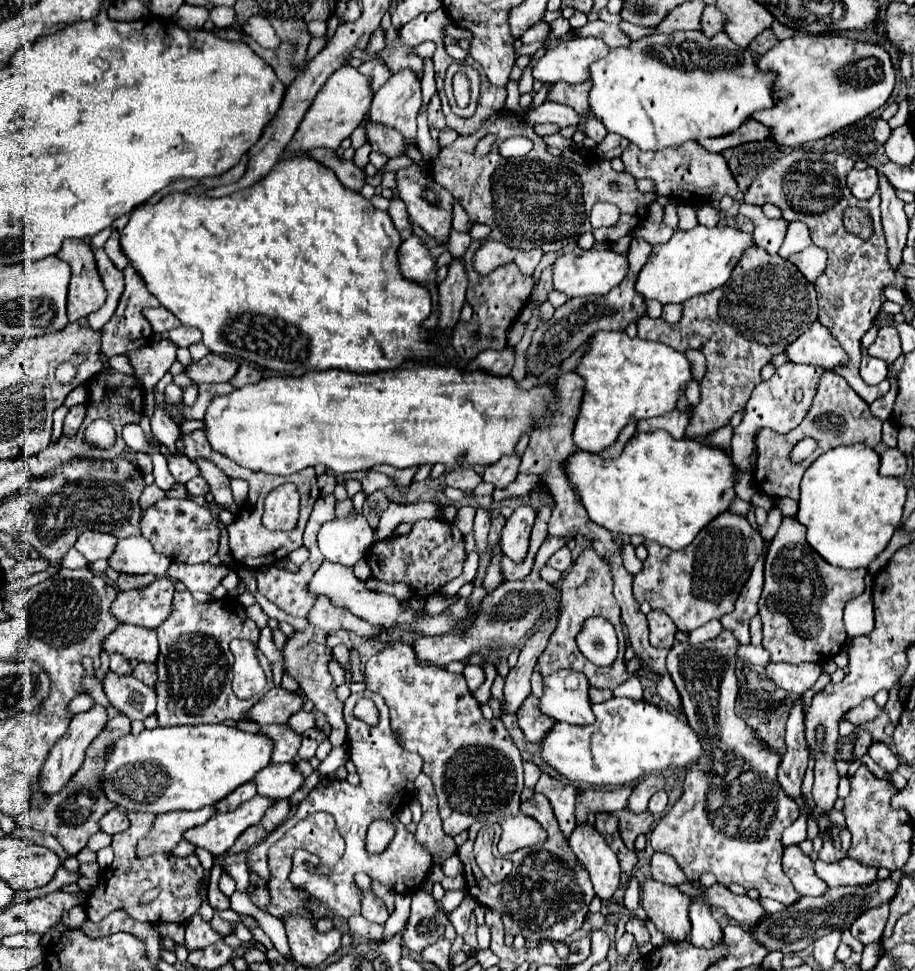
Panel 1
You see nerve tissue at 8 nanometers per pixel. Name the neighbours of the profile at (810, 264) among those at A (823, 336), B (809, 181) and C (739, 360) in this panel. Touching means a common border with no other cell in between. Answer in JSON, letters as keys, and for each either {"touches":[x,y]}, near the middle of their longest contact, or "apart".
{"A":"apart","B":{"touches":[826,260]},"C":{"touches":[800,270]}}

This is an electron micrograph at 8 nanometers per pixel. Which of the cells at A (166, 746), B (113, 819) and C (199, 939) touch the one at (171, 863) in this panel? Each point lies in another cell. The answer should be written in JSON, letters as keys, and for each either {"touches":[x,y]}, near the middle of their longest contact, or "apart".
{"A":{"touches":[143,811]},"B":{"touches":[125,829]},"C":{"touches":[190,916]}}

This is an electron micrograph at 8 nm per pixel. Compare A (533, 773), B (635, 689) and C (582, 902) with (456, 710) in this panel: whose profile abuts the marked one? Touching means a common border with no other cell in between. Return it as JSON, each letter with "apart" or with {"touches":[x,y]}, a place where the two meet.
{"A":{"touches":[523,774]},"B":"apart","C":{"touches":[538,823]}}

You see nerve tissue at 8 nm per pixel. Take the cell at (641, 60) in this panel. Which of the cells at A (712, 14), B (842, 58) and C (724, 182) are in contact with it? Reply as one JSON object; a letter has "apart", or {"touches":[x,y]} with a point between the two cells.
{"A":{"touches":[710,36]},"B":{"touches":[773,91]},"C":{"touches":[664,148]}}

